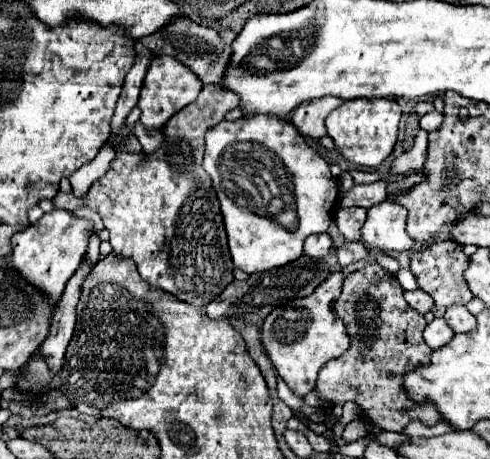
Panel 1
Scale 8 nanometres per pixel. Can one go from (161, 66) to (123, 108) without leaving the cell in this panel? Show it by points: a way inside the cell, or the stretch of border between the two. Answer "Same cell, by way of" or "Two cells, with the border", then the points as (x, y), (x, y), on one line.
Two cells, with the border (137, 106), (148, 67), (151, 65), (151, 60)

